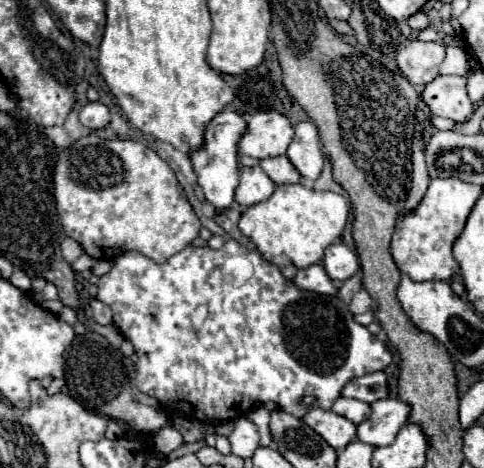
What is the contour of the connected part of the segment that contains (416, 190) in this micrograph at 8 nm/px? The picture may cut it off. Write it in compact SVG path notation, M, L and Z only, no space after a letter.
M423 127L423 131L417 131L413 137L413 185L409 191L409 197L405 201L405 209L403 213L413 213L417 209L417 205L421 203L421 199L425 197L425 191L429 187L429 171L427 171L427 163L425 163L425 135L427 135L427 127Z

